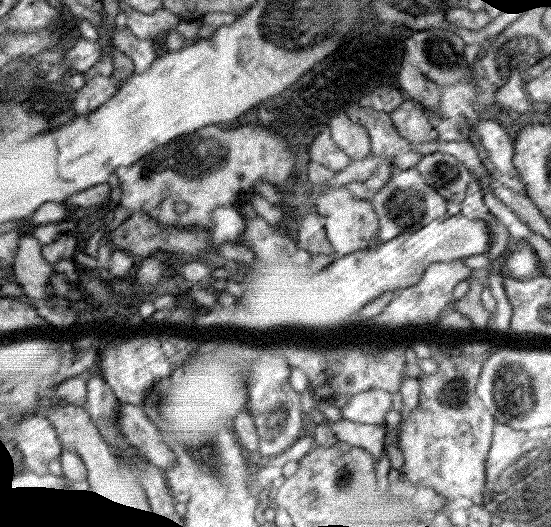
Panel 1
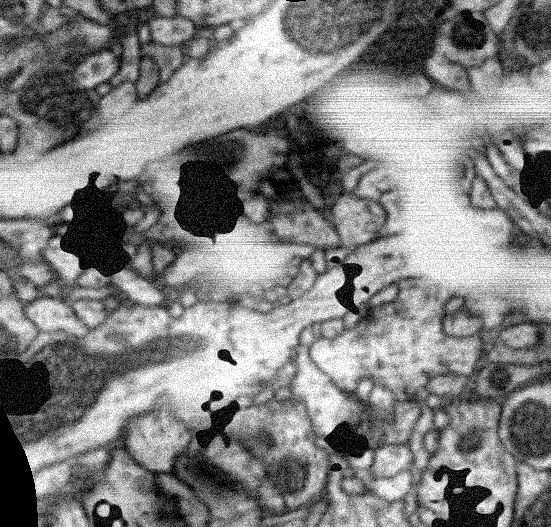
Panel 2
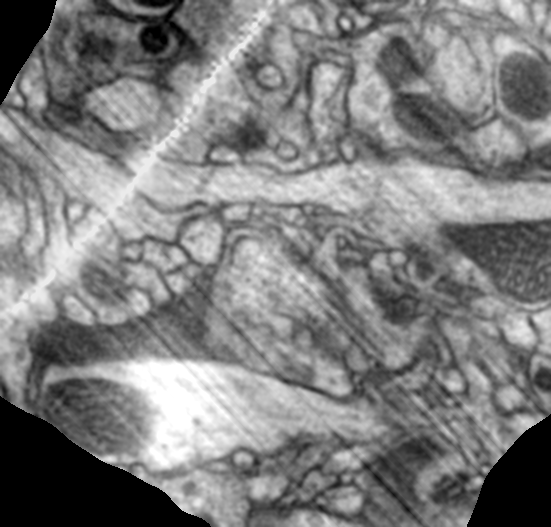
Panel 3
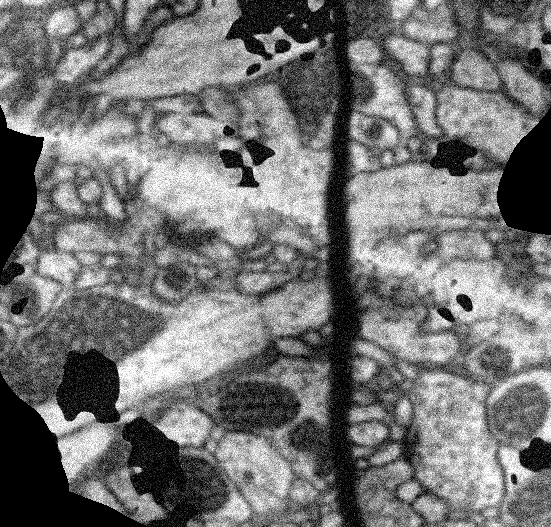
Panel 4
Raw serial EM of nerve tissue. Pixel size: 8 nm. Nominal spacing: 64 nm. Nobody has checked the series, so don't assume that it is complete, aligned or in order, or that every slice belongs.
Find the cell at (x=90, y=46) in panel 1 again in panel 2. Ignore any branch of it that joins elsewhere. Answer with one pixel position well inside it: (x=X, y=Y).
(x=100, y=68)

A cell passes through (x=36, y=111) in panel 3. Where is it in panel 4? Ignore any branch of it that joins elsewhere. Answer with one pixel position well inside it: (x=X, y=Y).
(x=542, y=252)

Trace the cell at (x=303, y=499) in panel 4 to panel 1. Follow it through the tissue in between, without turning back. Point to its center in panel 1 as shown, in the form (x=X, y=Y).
(x=245, y=431)

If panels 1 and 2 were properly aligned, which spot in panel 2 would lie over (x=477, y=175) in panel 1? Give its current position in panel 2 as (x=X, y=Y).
(x=484, y=167)

